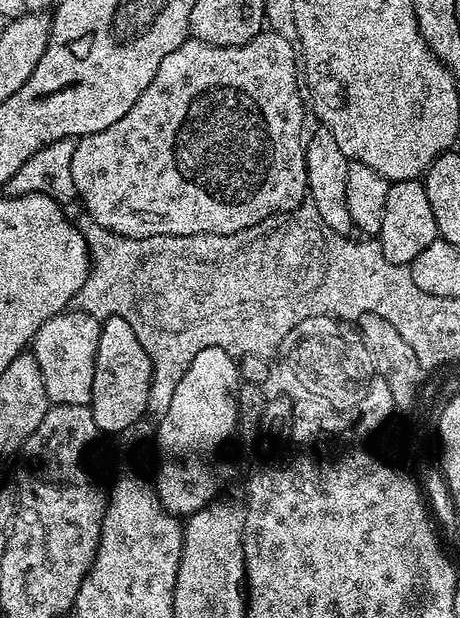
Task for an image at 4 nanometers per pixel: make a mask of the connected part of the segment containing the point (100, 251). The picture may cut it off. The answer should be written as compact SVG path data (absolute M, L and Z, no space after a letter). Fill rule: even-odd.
M310 201L301 203L295 211L281 211L279 215L266 217L264 222L258 225L248 227L244 231L235 231L229 235L155 235L145 239L131 239L125 235L115 235L110 229L106 229L98 223L91 221L85 223L82 230L84 240L88 245L90 266L86 281L74 300L75 306L101 321L109 319L111 315L117 315L130 321L134 333L138 333L138 341L142 341L142 349L146 349L148 355L152 351L162 351L164 347L176 347L176 329L182 329L188 323L196 325L206 317L212 319L212 313L220 313L220 317L222 317L222 313L230 313L230 311L240 311L244 315L244 329L246 329L244 339L256 341L256 343L282 345L286 333L294 330L304 315L312 315L312 271L324 271L324 267L332 267L326 263L326 261L332 261L332 257L338 257L338 261L343 260L346 255L346 240L349 238L347 235L340 235L334 229L330 229L330 225L326 225L326 221L322 221L322 217L318 217L318 209L314 209L314 205Z

